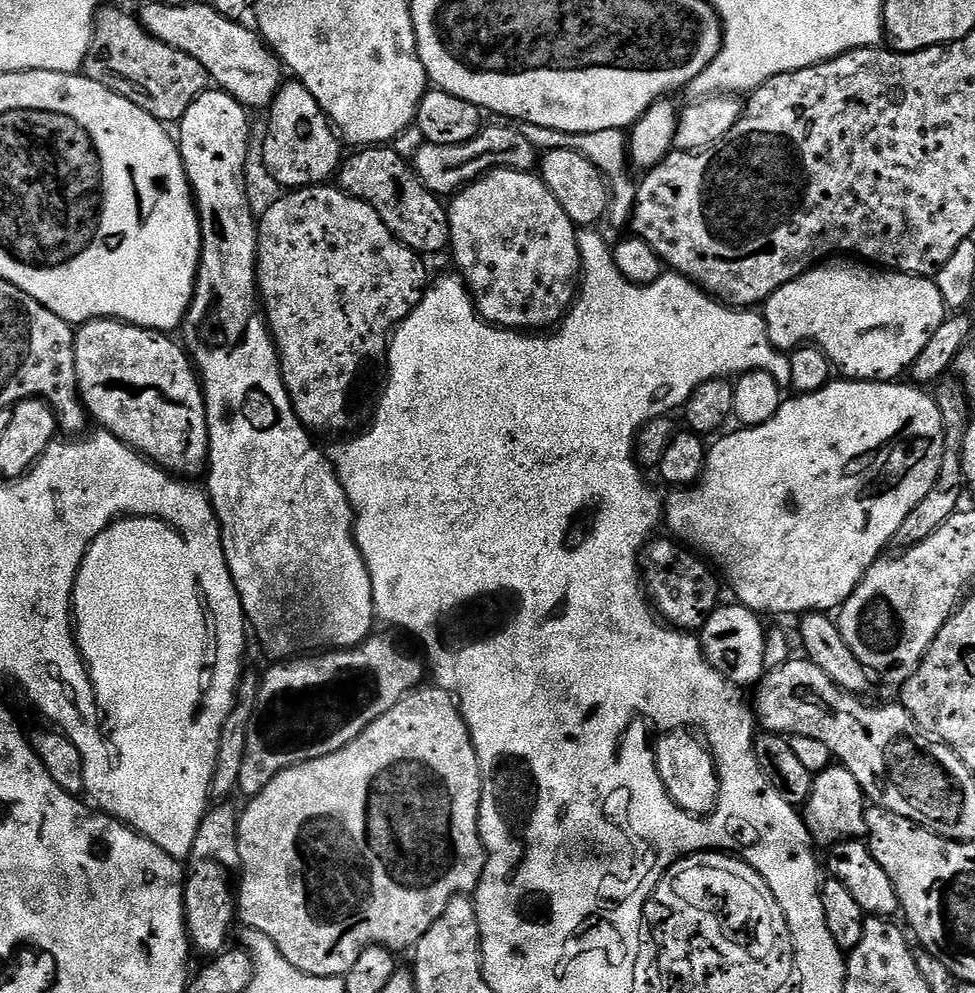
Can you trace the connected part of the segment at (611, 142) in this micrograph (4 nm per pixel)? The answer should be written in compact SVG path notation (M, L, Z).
M521 123L519 131L537 151L545 152L550 149L568 149L580 153L583 157L603 173L608 182L609 204L606 213L607 223L616 228L626 228L632 220L633 208L636 205L638 186L635 179L630 178L630 157L628 155L627 133L623 129L591 131L590 134L570 134L566 131L551 130L550 127L534 126Z

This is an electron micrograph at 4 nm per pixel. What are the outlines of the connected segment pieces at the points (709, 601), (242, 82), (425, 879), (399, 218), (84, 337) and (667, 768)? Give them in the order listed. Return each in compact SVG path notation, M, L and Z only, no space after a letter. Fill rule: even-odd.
M653 538L644 545L638 557L642 583L650 590L650 603L661 620L677 630L696 630L721 603L722 584L717 573L695 551L668 540Z
M149 2L145 8L139 9L138 23L161 44L182 50L182 54L190 54L194 62L202 62L209 81L219 91L229 92L245 108L264 110L271 105L282 83L282 64L276 53L264 43L259 31L252 29L251 32L247 23L218 14L208 2L186 2L182 6L174 6L171 2Z
M435 686L421 687L411 694L405 694L386 714L382 714L354 742L342 746L334 754L308 760L293 768L282 770L256 796L247 801L244 812L239 813L238 854L238 916L245 920L253 932L266 934L280 953L298 970L315 976L345 977L358 962L358 954L377 944L383 948L415 949L416 943L442 918L442 910L450 906L455 896L475 893L484 873L484 844L480 840L480 799L482 798L482 774L476 747L468 727L452 693Z
M364 146L353 152L356 153L353 156L351 153L341 163L340 170L334 177L338 187L354 198L374 206L374 210L378 210L378 218L382 218L382 222L386 222L386 230L390 230L390 234L394 234L400 243L411 248L413 252L423 254L425 257L427 257L426 255L436 256L439 252L447 253L452 239L450 238L448 210L445 201L427 188L416 175L413 165L396 153L392 146Z
M88 320L75 329L76 345L74 358L76 359L76 387L83 400L89 417L97 420L103 431L114 434L123 444L133 448L141 456L148 457L154 464L159 464L165 472L175 474L180 478L196 478L196 475L205 471L208 463L208 419L204 409L204 389L200 377L185 349L179 343L172 341L173 337L167 332L155 332L149 328L139 328L133 324L125 324L123 320Z
M669 730L655 741L656 769L664 783L664 789L683 812L692 816L706 816L716 807L716 799L720 796L720 778L716 775L716 759L712 757L712 749L699 735L688 730Z

